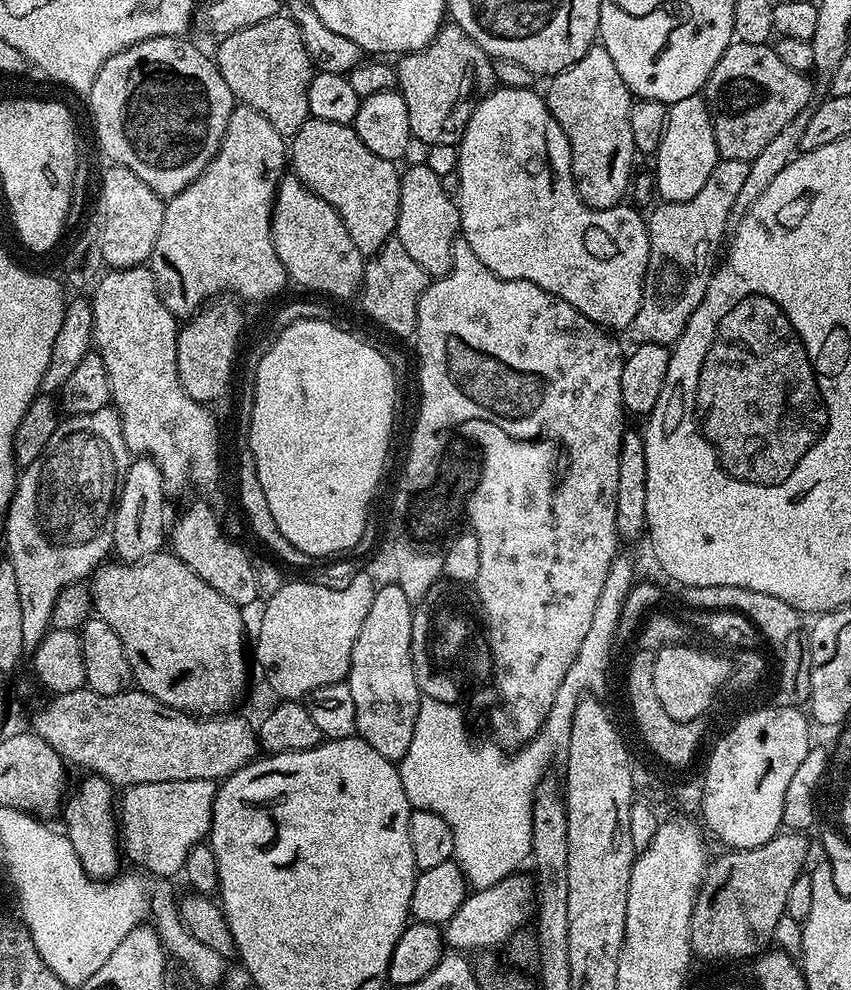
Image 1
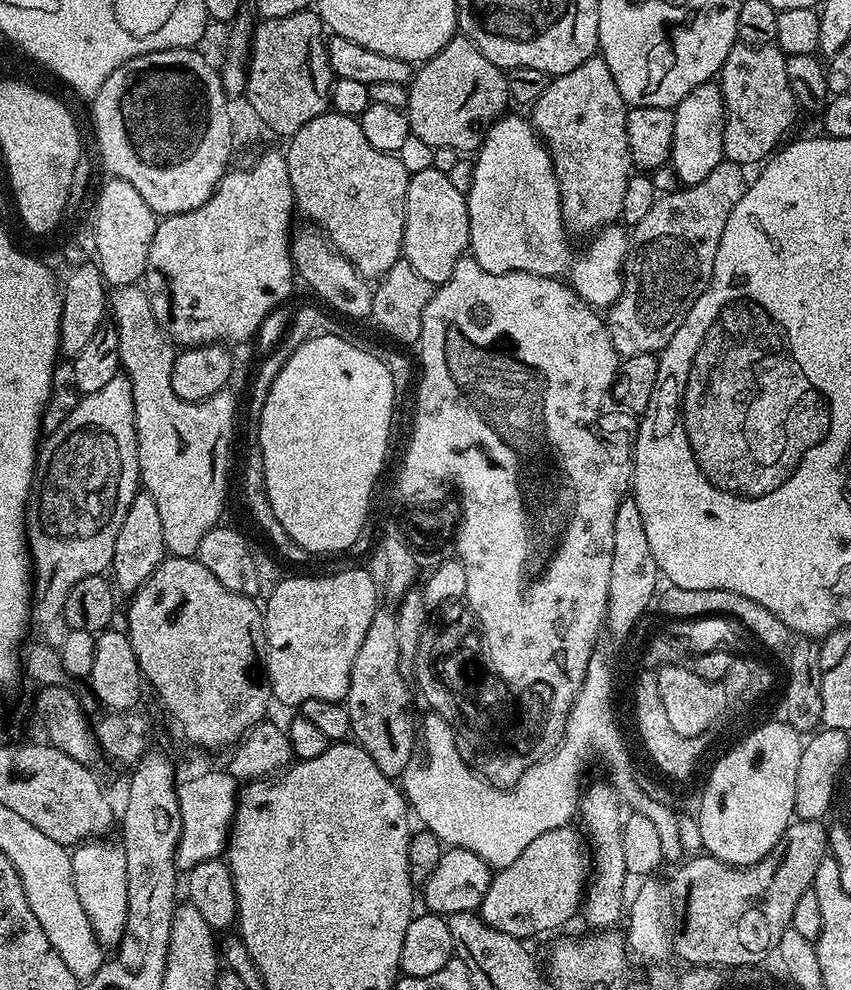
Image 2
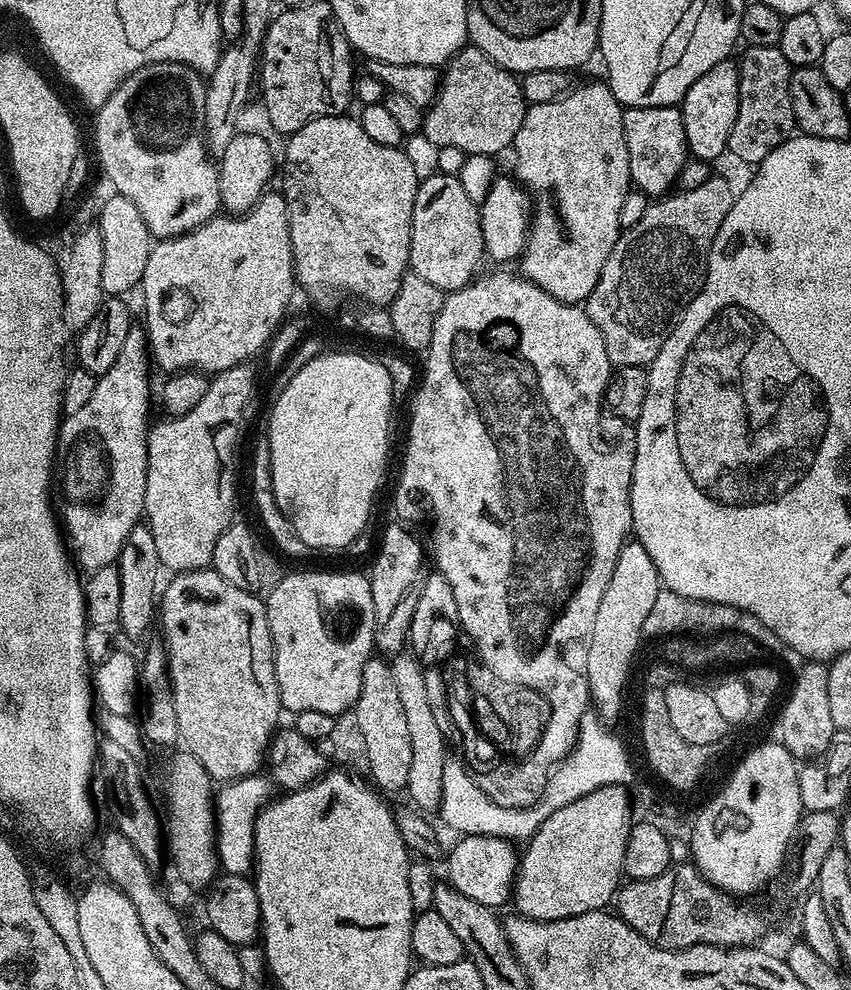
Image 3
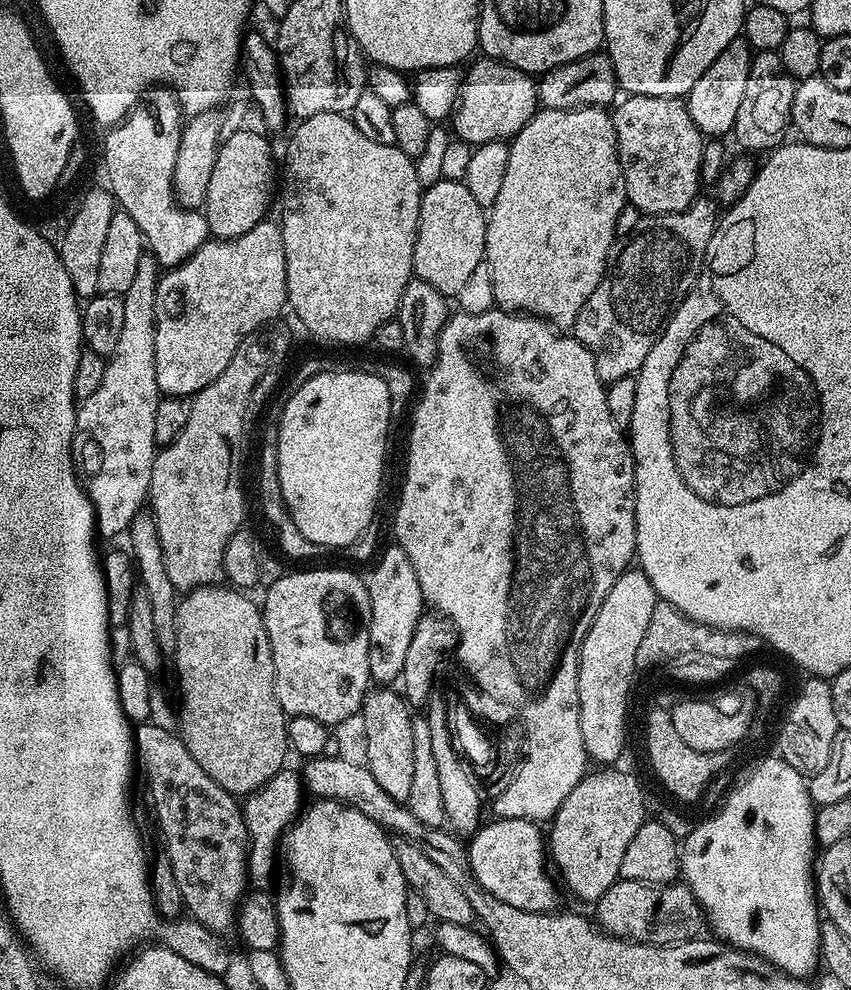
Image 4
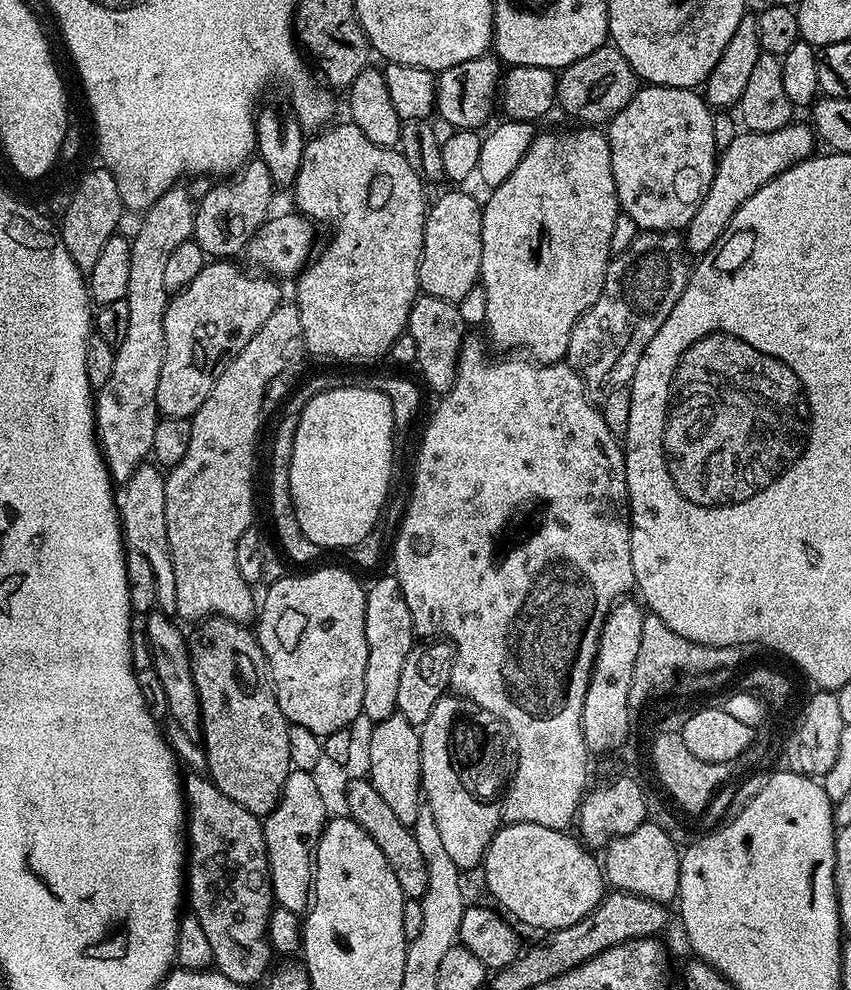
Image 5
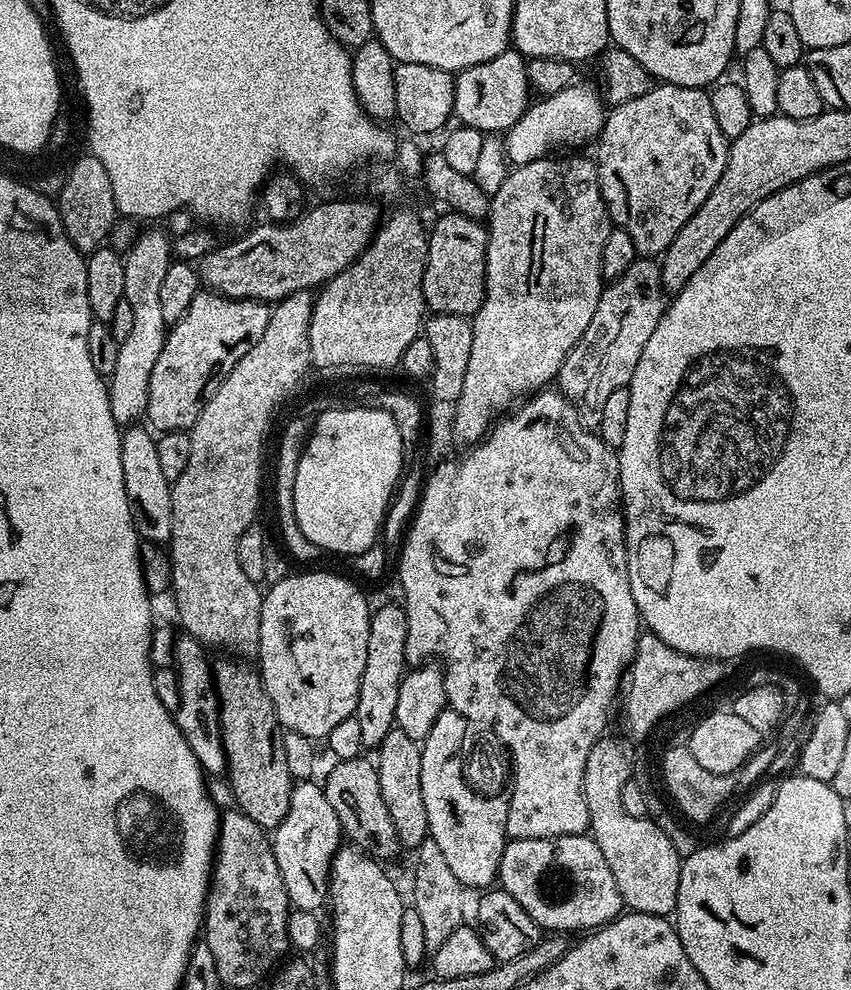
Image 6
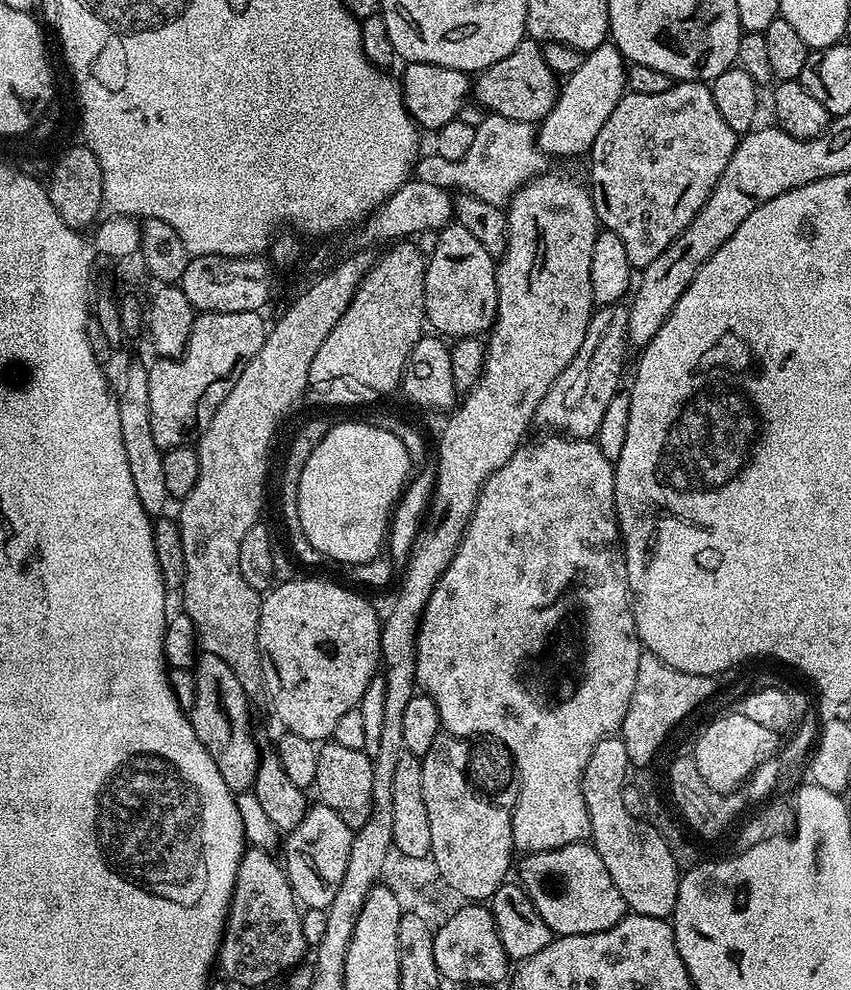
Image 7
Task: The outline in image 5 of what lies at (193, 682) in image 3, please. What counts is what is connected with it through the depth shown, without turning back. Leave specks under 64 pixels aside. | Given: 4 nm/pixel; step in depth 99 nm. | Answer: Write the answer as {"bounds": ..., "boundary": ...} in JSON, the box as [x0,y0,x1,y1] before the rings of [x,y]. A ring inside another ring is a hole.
{"bounds":[190,616,293,818],"boundary":[[[209,616],[197,628],[200,629],[196,637],[191,637],[190,647],[194,686],[200,699],[200,731],[204,740],[204,760],[208,763],[207,775],[226,797],[263,818],[276,808],[288,773],[293,771],[288,719],[276,701],[272,678],[268,675],[268,663],[255,631],[243,623],[221,616]]]}

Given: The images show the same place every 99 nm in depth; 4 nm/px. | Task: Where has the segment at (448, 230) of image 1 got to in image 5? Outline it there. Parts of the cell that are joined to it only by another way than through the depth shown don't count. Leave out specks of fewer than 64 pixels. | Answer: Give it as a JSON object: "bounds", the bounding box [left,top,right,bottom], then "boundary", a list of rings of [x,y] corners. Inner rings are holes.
{"bounds":[420,190,482,302],"boundary":[[[452,190],[456,192],[444,192],[436,201],[431,201],[430,207],[427,209],[424,217],[424,245],[422,246],[422,254],[420,255],[420,292],[425,296],[433,296],[434,298],[442,298],[453,302],[461,302],[472,292],[472,287],[477,287],[480,279],[480,267],[482,266],[482,204],[478,199],[475,200],[468,192],[460,192],[464,190]]]}

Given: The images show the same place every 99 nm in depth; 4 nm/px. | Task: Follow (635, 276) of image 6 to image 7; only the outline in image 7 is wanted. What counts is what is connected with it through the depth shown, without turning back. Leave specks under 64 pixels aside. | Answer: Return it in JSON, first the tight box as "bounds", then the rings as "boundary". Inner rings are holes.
{"bounds":[535,302,630,440],"boundary":[[[617,302],[615,304],[606,304],[597,307],[592,313],[592,321],[588,324],[586,330],[586,338],[582,338],[582,346],[578,346],[578,354],[574,354],[574,358],[566,366],[566,370],[562,370],[562,374],[558,374],[558,378],[550,386],[550,390],[546,390],[546,398],[542,398],[542,402],[536,411],[535,423],[541,424],[542,427],[548,428],[544,430],[551,430],[556,434],[563,434],[573,437],[578,440],[590,440],[595,438],[598,434],[598,426],[602,426],[602,417],[606,414],[606,406],[610,406],[610,398],[614,398],[616,392],[621,391],[622,384],[620,384],[620,375],[624,372],[624,359],[628,356],[630,350],[629,343],[629,309],[623,303]]]}

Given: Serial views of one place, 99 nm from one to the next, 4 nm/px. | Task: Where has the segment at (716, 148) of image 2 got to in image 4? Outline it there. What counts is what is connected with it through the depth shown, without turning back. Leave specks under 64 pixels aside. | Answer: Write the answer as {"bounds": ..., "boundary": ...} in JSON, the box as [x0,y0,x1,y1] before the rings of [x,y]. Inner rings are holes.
{"bounds":[686,38,754,138],"boundary":[[[738,38],[710,62],[710,67],[698,82],[688,91],[686,103],[690,118],[694,118],[694,126],[705,138],[724,138],[731,133],[736,126],[738,110],[742,106],[742,97],[746,90],[746,78],[750,78],[750,66],[754,50],[747,40]]]}

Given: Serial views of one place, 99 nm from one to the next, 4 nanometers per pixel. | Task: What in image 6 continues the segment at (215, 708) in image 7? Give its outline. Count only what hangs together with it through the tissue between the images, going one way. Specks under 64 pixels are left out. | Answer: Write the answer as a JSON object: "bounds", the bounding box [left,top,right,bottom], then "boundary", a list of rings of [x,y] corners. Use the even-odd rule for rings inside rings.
{"bounds":[171,634,228,777],"boundary":[[[180,634],[177,638],[172,648],[171,663],[178,678],[180,705],[174,719],[178,730],[182,730],[182,738],[186,738],[190,750],[194,750],[194,758],[198,758],[205,773],[209,777],[223,777],[228,767],[228,756],[220,733],[220,699],[216,697],[214,664],[211,659],[208,661],[207,654],[205,645],[199,644],[193,636]]]}

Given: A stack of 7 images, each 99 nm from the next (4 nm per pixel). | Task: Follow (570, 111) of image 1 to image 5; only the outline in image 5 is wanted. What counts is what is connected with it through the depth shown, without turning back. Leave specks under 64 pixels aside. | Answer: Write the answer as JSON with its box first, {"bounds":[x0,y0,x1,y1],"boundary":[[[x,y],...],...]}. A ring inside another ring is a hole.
{"bounds":[479,126,622,364],"boundary":[[[596,126],[576,127],[578,128],[573,132],[544,132],[541,136],[539,133],[526,150],[522,162],[514,166],[514,174],[510,174],[510,178],[506,178],[506,182],[502,182],[497,188],[491,189],[487,193],[488,201],[485,199],[482,204],[482,266],[479,283],[482,288],[484,284],[484,324],[488,327],[487,339],[500,348],[525,348],[529,352],[525,353],[533,361],[541,364],[555,364],[567,357],[570,334],[578,318],[582,318],[582,314],[586,314],[586,310],[590,310],[590,306],[598,302],[608,262],[613,255],[610,234],[614,234],[614,222],[622,215],[614,186],[614,170],[610,170],[610,146],[607,135]]]}

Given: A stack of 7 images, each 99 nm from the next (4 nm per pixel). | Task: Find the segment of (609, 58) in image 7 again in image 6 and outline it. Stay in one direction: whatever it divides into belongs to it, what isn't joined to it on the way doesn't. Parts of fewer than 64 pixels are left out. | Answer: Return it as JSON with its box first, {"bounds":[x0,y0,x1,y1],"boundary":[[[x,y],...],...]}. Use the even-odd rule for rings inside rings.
{"bounds":[503,82,606,166],"boundary":[[[573,82],[570,86],[566,86],[566,90],[558,90],[558,94],[545,96],[529,103],[527,110],[522,114],[522,118],[518,118],[518,122],[514,122],[514,126],[509,128],[503,137],[504,154],[509,165],[519,166],[535,160],[543,160],[549,154],[556,154],[561,150],[580,150],[583,149],[580,147],[587,140],[592,142],[599,137],[606,115],[605,101],[597,89],[596,93],[590,85],[580,83]]]}

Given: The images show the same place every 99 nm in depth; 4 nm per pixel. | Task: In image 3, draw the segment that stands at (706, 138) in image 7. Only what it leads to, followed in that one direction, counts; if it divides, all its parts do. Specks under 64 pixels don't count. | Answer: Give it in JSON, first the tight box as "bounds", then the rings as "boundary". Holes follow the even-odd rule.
{"bounds":[624,107,690,198],"boundary":[[[679,107],[624,108],[624,133],[626,150],[630,154],[631,187],[648,198],[671,193],[677,187],[684,165],[690,160],[686,126]]]}

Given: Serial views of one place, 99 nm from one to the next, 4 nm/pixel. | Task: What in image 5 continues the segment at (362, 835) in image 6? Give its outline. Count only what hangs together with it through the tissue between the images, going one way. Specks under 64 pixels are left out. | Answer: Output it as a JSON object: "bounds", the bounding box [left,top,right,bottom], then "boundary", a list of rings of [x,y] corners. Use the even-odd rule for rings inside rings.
{"bounds":[344,778,428,897],"boundary":[[[367,778],[350,781],[348,789],[344,792],[344,800],[348,803],[346,812],[350,819],[358,822],[358,826],[362,826],[366,834],[370,834],[378,850],[386,854],[386,862],[390,862],[394,870],[394,878],[398,878],[398,886],[402,886],[405,897],[423,896],[428,888],[428,871],[426,862],[423,861],[422,854],[418,851],[418,842],[414,838],[411,827],[398,822],[398,817],[386,807],[386,801],[380,797],[378,790],[374,790],[371,780]]]}

